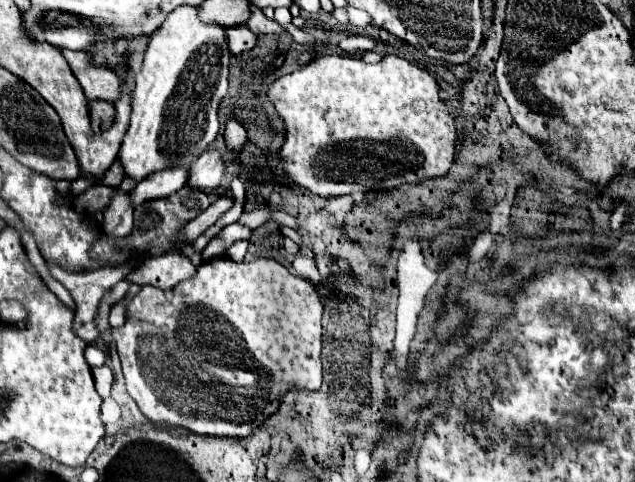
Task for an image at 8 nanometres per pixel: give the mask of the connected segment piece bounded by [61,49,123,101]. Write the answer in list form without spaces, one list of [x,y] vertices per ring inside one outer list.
[[[61,49],[61,55],[69,63],[87,99],[103,97],[105,101],[115,101],[115,97],[119,97],[119,85],[123,79],[113,69],[95,63],[87,51]]]

